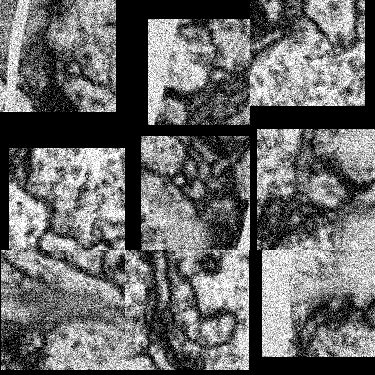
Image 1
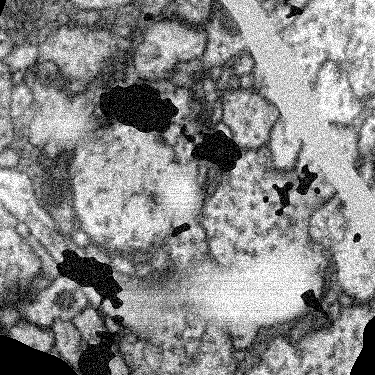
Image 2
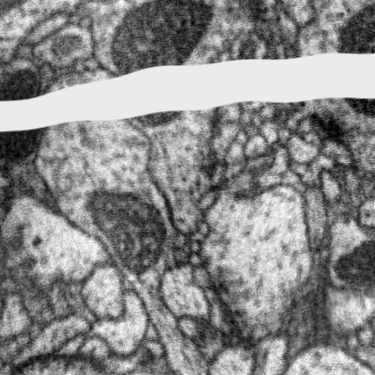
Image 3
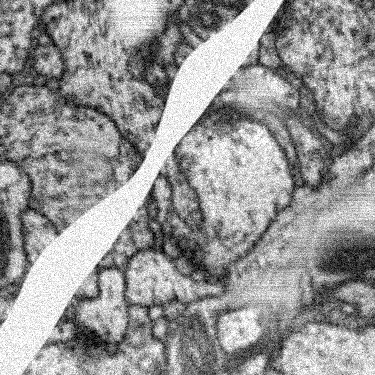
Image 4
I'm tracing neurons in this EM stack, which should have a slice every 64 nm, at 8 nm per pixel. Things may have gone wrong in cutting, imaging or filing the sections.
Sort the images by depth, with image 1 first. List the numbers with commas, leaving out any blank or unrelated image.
1, 2, 4, 3

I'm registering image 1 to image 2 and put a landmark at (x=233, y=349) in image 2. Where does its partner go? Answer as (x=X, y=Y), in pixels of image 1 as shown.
(x=319, y=170)

